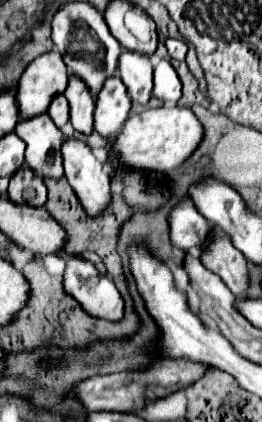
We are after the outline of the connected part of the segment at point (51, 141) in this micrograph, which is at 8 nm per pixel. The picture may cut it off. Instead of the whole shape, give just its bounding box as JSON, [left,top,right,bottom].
[16,113,68,181]

